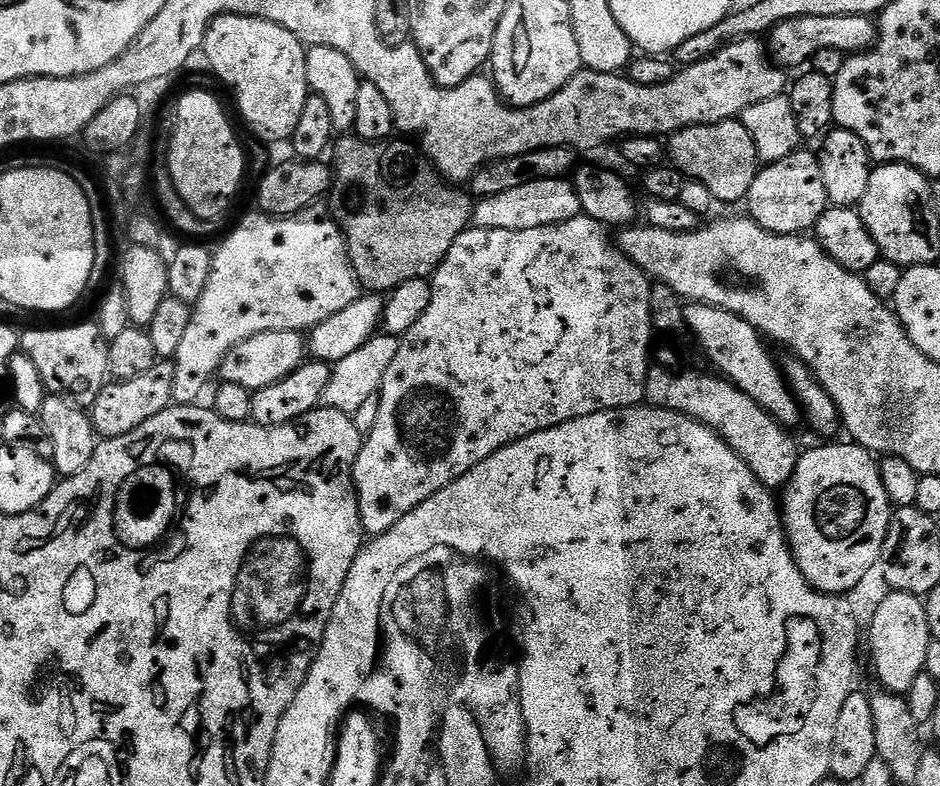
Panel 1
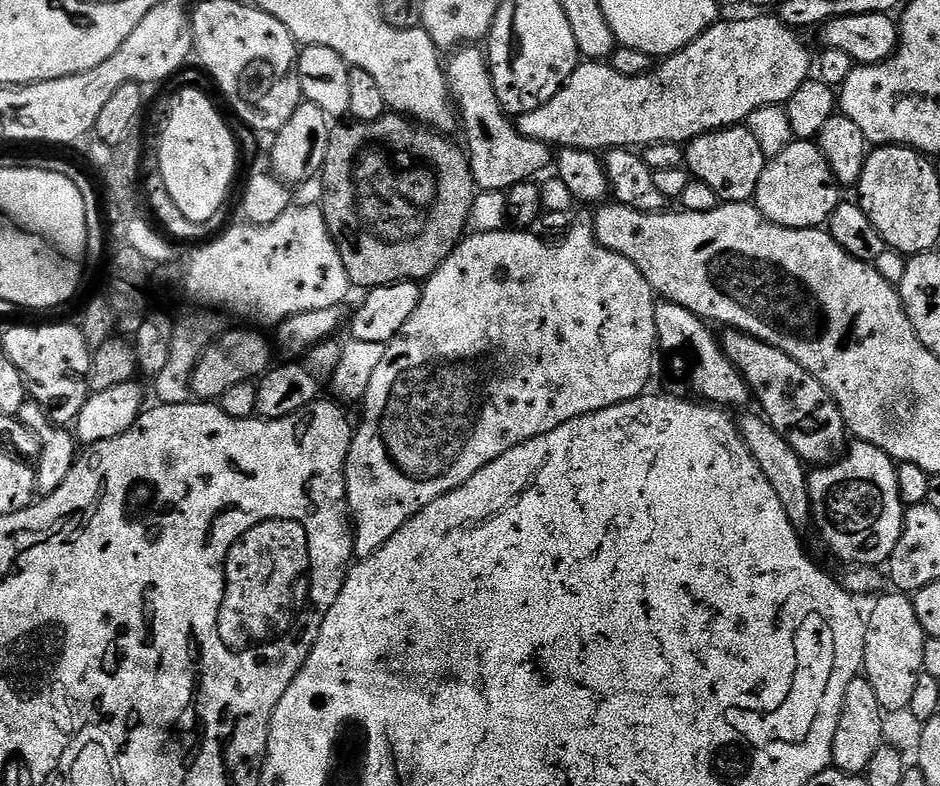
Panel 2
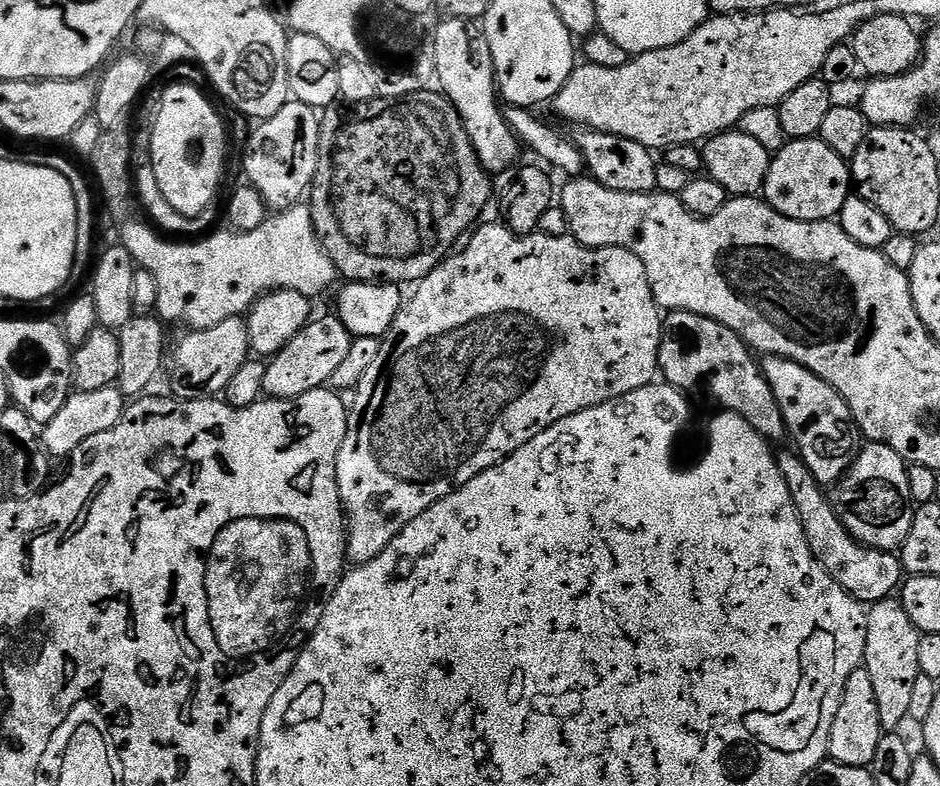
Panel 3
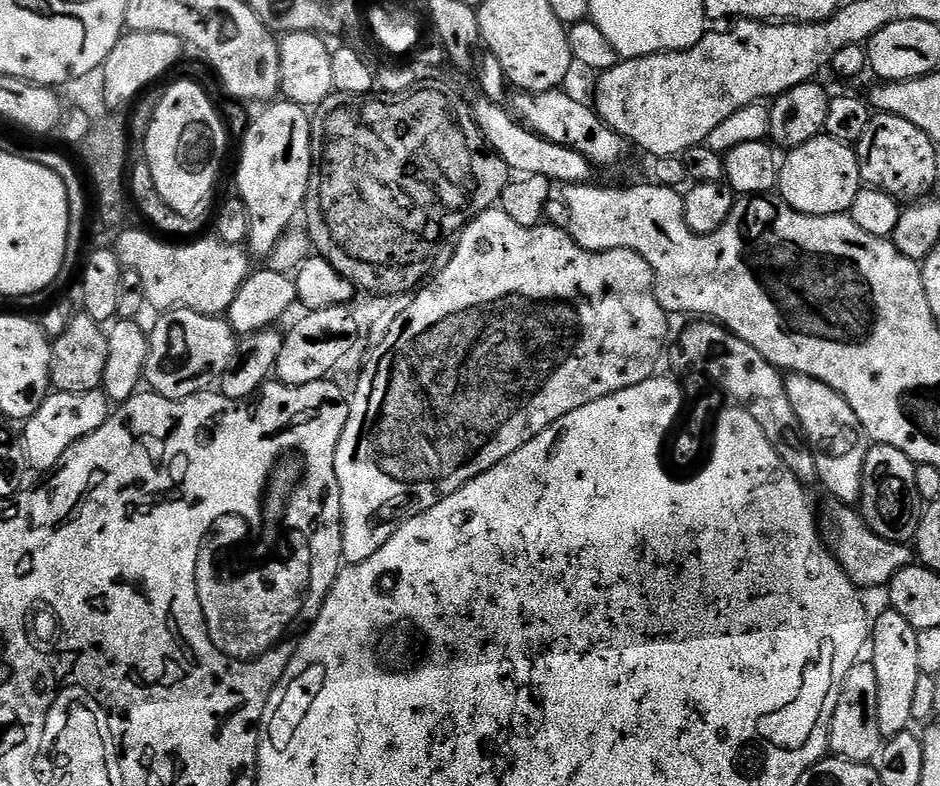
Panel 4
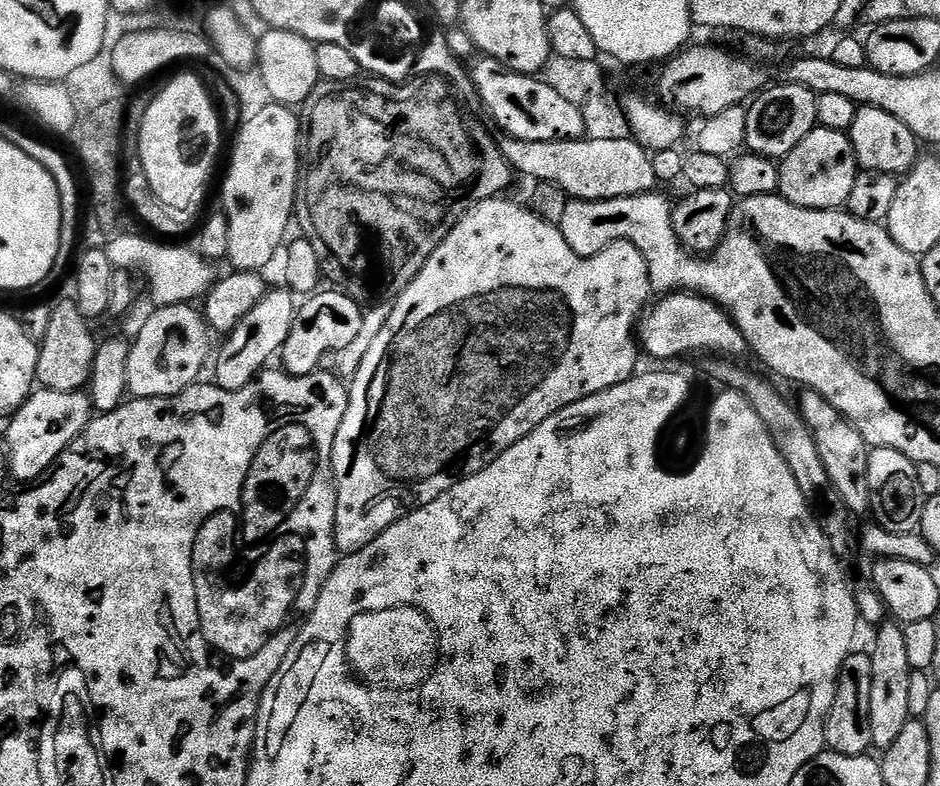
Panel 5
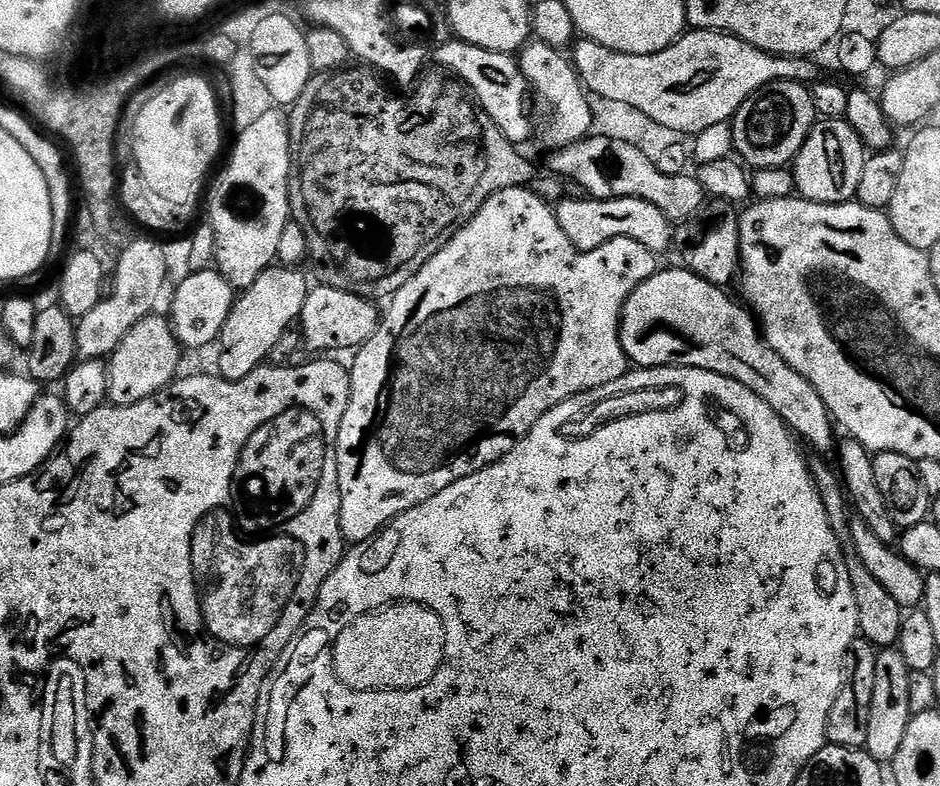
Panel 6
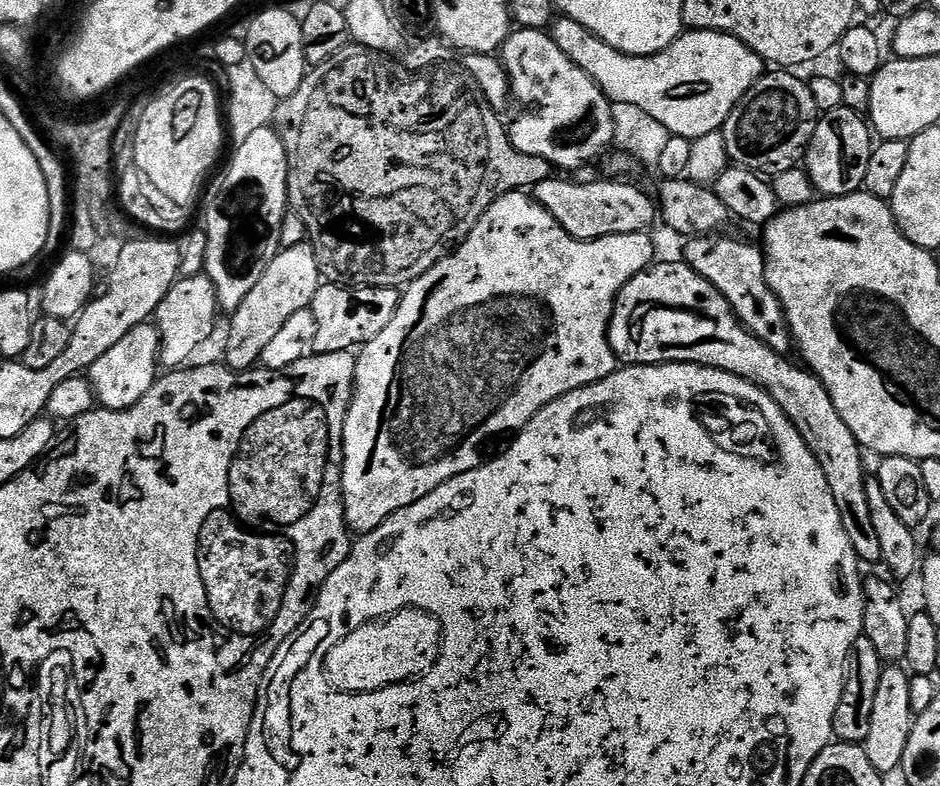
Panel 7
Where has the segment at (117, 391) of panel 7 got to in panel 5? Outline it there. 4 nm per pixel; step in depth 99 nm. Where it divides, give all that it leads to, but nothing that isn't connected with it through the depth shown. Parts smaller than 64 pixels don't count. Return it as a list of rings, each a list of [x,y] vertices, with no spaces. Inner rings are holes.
[[[191,303],[186,304],[171,304],[170,306],[166,306],[165,308],[157,307],[155,310],[156,312],[152,312],[149,314],[148,317],[144,320],[144,325],[140,328],[140,333],[137,334],[136,340],[133,339],[131,341],[132,349],[130,350],[130,362],[126,366],[126,382],[128,383],[128,390],[129,393],[137,400],[145,400],[146,398],[150,398],[151,396],[173,396],[174,394],[178,394],[184,388],[189,388],[190,385],[197,383],[201,379],[200,376],[204,372],[204,367],[209,367],[210,364],[210,357],[213,355],[214,352],[214,344],[212,348],[212,340],[213,337],[210,335],[210,329],[201,313],[199,311],[196,312]]]

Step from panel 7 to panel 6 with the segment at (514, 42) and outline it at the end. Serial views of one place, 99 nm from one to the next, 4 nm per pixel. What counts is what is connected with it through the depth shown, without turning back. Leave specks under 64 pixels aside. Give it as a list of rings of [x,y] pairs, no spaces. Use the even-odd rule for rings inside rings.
[[[529,42],[518,53],[520,69],[526,79],[528,87],[536,92],[548,103],[552,117],[544,128],[544,140],[549,149],[565,148],[577,144],[593,131],[592,103],[589,93],[580,80],[576,69],[572,67],[571,59],[561,49],[551,48],[539,42]]]

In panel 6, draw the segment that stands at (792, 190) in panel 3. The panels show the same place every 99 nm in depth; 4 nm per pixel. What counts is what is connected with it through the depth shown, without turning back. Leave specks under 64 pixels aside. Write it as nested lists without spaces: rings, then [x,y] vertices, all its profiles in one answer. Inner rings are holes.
[[[821,119],[812,125],[812,133],[796,155],[796,192],[815,204],[847,204],[855,201],[865,159],[865,146],[860,135],[848,125],[847,119]]]

